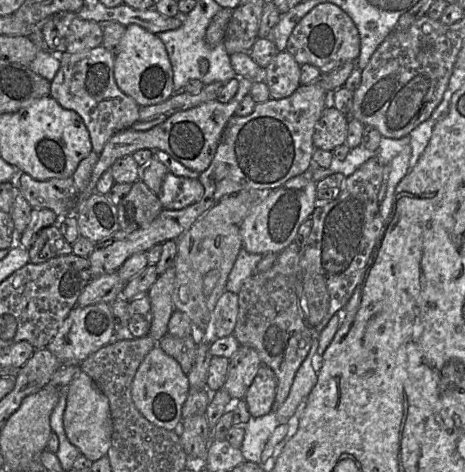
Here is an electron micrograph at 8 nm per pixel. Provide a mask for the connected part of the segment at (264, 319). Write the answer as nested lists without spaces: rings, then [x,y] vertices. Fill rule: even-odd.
[[[294,241],[277,255],[274,265],[267,271],[255,272],[243,284],[238,293],[238,316],[233,336],[240,345],[255,349],[263,365],[270,367],[277,377],[274,410],[287,398],[297,370],[305,360],[312,344],[312,335],[304,324],[298,309],[296,284],[298,279],[300,247]]]

